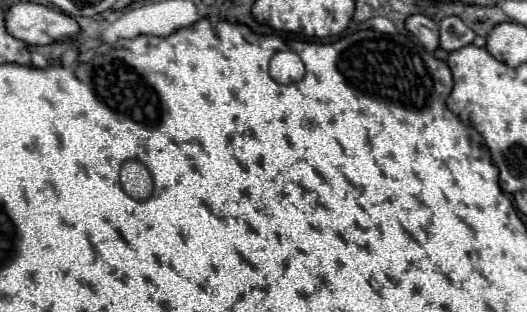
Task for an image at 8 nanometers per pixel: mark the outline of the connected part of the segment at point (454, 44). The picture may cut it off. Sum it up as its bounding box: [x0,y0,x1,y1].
[439,17,475,51]

